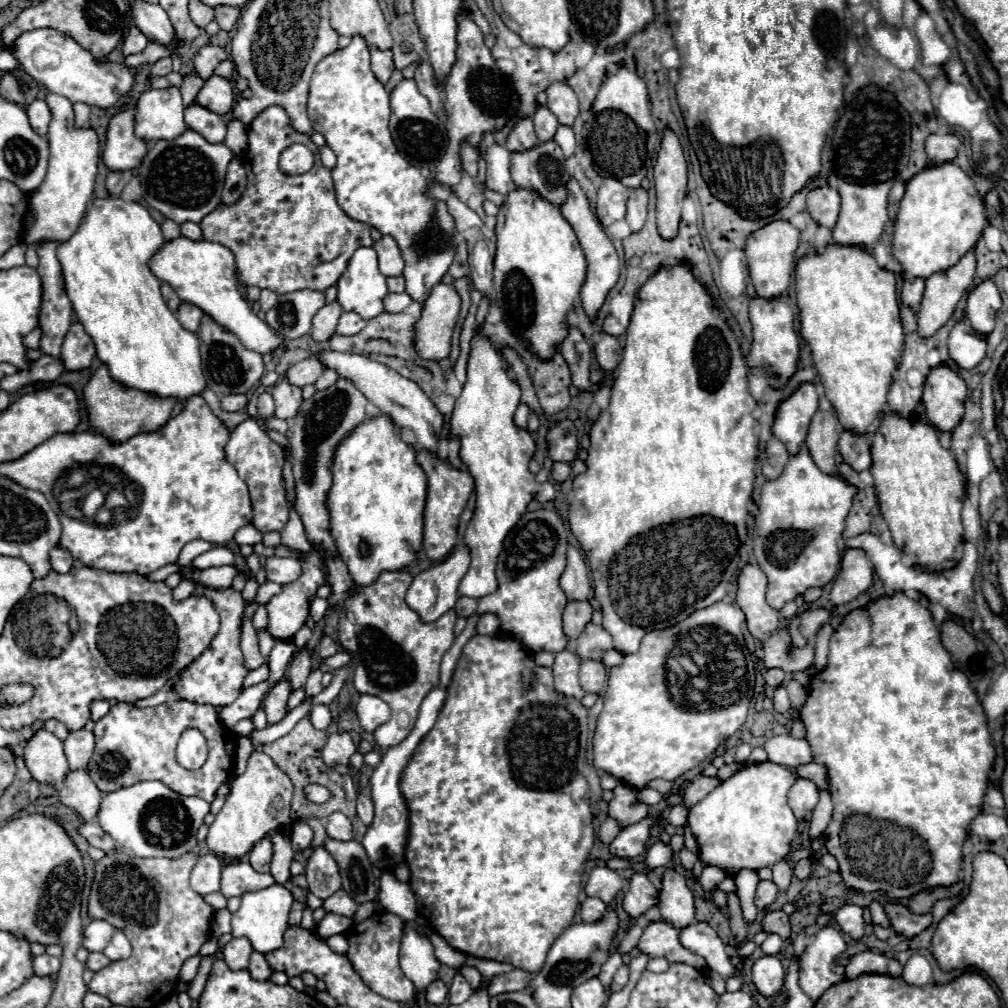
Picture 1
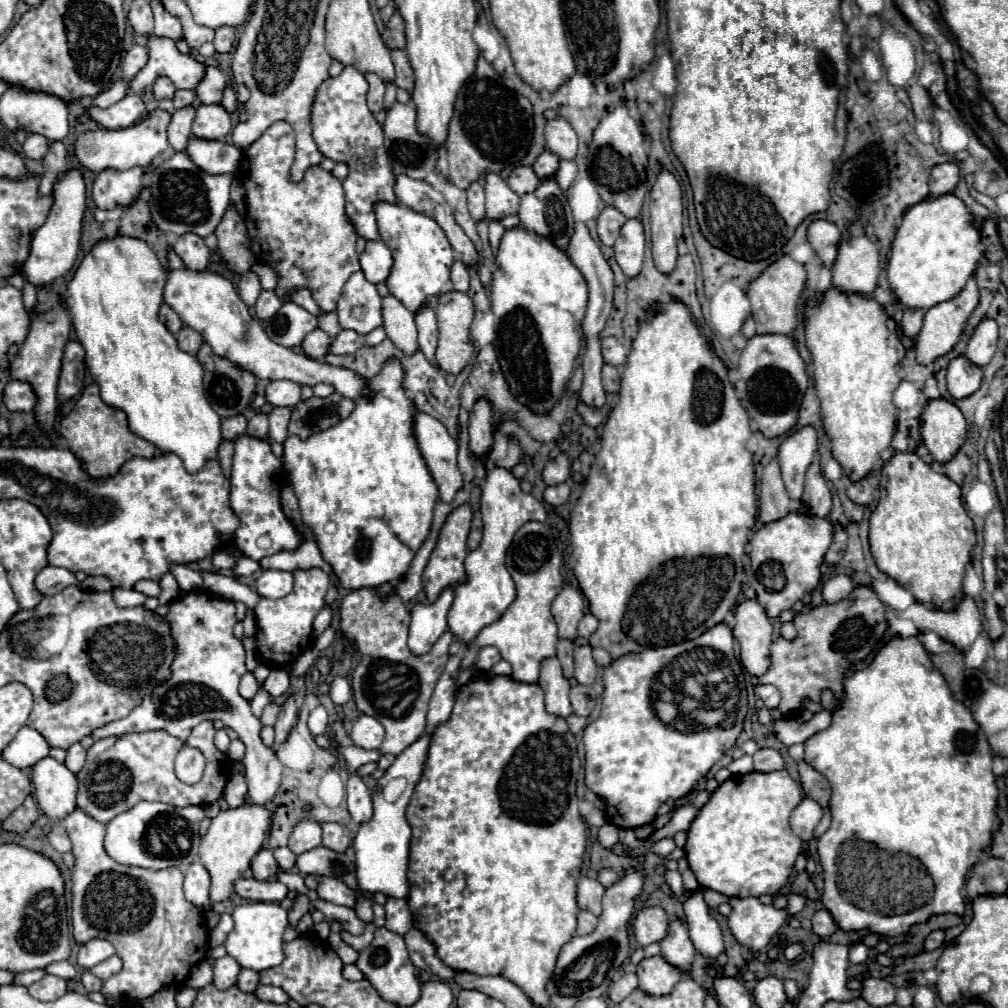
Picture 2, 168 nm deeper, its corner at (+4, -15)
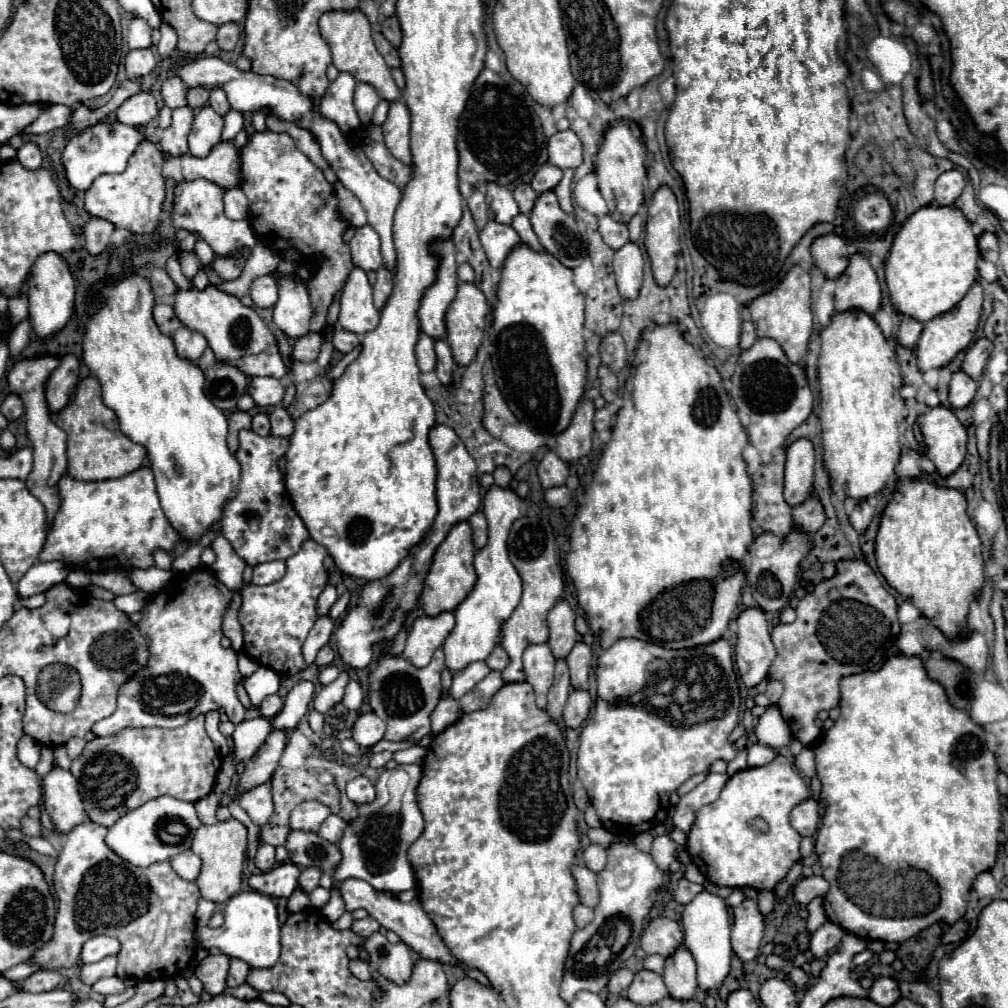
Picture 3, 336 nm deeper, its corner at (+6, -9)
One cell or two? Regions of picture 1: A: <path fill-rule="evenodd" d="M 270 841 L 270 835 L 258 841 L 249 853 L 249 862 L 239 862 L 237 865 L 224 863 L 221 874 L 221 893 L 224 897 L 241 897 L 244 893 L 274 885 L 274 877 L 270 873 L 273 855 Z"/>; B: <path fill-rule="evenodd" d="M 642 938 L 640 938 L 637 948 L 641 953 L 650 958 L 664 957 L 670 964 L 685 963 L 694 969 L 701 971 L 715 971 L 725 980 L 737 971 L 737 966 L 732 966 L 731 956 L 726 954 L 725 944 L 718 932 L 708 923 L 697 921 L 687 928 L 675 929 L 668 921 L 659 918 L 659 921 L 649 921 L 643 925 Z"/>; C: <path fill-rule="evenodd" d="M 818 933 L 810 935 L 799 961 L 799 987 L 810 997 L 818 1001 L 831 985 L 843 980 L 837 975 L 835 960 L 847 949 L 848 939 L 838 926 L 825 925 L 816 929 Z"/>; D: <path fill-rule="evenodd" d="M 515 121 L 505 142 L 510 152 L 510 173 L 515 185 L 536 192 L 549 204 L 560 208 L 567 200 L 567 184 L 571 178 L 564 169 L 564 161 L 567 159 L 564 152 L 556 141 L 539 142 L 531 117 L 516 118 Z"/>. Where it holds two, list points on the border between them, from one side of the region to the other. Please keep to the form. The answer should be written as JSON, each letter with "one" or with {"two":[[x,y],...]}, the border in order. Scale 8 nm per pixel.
{"A":{"two":[[249,861],[249,864],[256,870],[269,872]]},"B":{"two":[[679,930],[679,942],[690,951],[701,956],[705,960],[707,968]]},"C":"one","D":{"two":[[539,142],[524,150],[510,152]]}}

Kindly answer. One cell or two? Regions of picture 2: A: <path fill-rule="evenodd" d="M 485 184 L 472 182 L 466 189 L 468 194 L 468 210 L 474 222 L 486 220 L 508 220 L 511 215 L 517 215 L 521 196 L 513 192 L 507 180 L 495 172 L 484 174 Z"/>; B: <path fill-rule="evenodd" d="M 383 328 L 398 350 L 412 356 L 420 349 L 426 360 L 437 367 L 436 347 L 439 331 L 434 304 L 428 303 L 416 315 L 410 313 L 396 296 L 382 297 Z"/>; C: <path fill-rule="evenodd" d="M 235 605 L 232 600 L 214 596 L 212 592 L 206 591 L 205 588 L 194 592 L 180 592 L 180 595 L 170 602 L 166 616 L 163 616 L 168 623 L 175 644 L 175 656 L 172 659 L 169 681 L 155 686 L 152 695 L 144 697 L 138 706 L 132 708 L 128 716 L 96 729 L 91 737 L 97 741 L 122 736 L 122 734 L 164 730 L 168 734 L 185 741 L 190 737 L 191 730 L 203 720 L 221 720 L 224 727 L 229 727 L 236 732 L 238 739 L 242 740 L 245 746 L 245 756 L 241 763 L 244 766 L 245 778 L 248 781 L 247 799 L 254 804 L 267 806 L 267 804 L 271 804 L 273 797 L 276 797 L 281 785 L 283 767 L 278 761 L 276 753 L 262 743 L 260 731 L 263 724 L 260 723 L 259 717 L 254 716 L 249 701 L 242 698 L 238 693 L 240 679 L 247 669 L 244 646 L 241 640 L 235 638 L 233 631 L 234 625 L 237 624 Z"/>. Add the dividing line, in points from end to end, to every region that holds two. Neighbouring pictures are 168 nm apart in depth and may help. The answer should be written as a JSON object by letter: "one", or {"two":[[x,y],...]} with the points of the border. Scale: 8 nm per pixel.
{"A":{"two":[[484,184],[484,211],[487,217]]},"B":{"two":[[415,315],[414,320],[419,348]]},"C":"one"}

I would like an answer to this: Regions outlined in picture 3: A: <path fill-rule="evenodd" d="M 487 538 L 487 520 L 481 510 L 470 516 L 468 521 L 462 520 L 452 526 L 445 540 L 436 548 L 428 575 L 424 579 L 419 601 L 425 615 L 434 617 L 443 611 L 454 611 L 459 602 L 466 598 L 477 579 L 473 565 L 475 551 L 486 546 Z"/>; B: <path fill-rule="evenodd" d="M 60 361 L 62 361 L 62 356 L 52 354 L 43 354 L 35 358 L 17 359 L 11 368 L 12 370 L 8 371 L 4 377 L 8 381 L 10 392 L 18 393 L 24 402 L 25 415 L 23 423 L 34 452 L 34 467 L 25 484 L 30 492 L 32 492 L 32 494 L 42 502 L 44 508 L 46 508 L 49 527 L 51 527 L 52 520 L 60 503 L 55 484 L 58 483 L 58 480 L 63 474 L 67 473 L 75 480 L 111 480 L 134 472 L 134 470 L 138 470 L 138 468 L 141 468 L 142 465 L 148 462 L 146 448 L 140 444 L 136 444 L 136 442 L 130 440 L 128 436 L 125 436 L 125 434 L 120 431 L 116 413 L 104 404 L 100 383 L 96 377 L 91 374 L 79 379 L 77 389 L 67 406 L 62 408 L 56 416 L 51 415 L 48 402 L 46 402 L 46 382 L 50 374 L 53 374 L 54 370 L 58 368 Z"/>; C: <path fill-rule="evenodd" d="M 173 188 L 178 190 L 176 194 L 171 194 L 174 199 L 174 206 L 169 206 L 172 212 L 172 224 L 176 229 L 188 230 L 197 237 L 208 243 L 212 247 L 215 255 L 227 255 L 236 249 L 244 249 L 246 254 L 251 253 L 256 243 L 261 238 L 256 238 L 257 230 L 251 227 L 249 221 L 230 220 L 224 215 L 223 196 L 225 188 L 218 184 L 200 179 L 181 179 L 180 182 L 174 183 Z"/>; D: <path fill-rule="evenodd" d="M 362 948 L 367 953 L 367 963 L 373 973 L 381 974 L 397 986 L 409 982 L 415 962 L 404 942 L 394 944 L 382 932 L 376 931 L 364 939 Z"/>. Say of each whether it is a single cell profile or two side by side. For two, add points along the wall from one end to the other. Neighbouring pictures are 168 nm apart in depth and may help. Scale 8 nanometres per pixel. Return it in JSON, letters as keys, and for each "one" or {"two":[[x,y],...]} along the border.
{"A":{"two":[[468,521],[471,536],[475,550]]},"B":{"two":[[54,416],[55,422],[66,434],[67,472]]},"C":"one","D":"one"}

